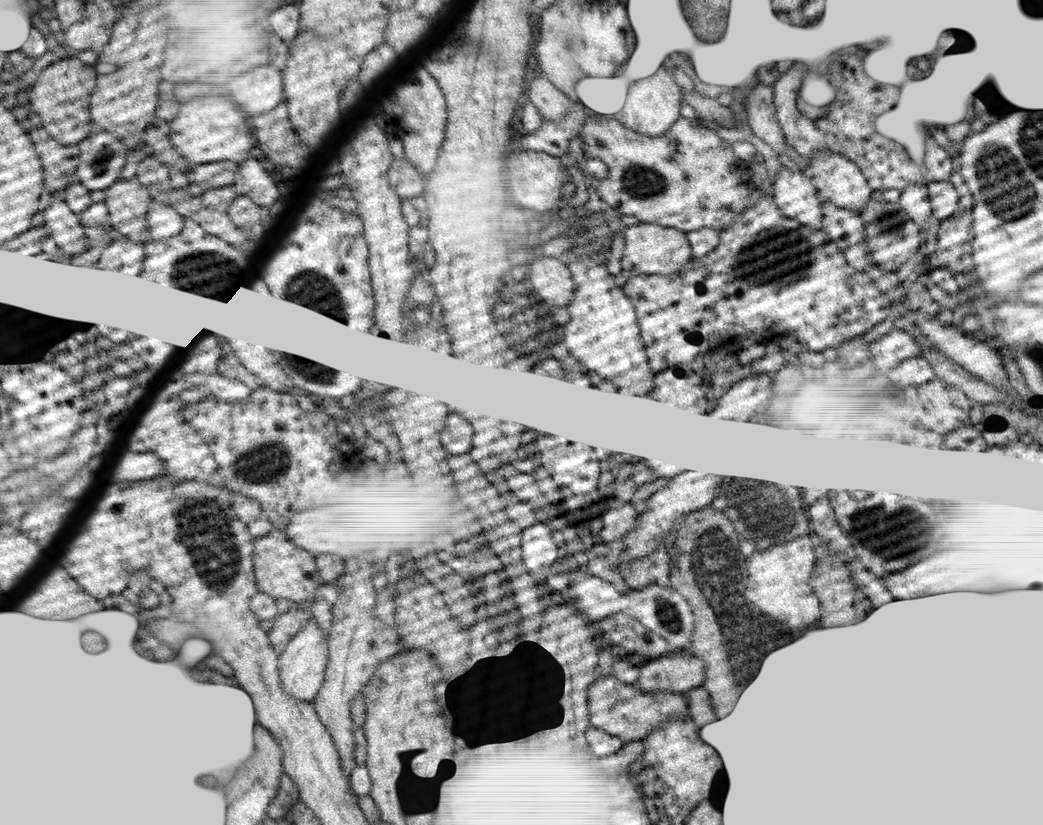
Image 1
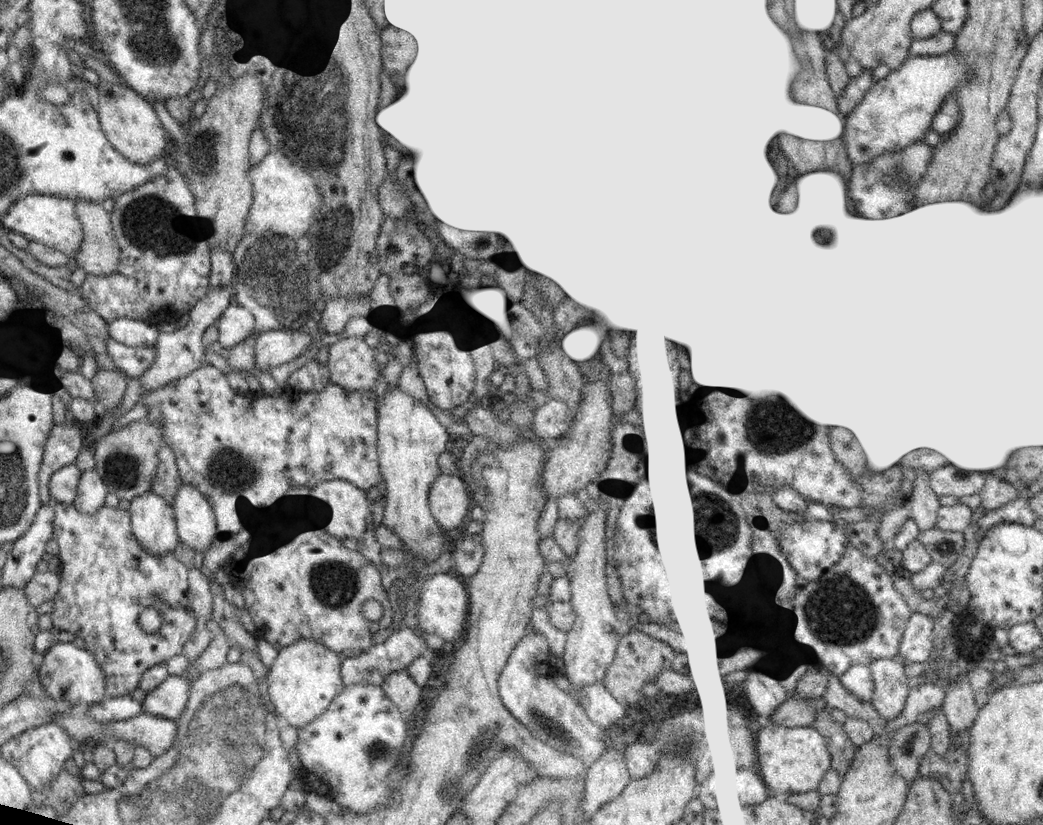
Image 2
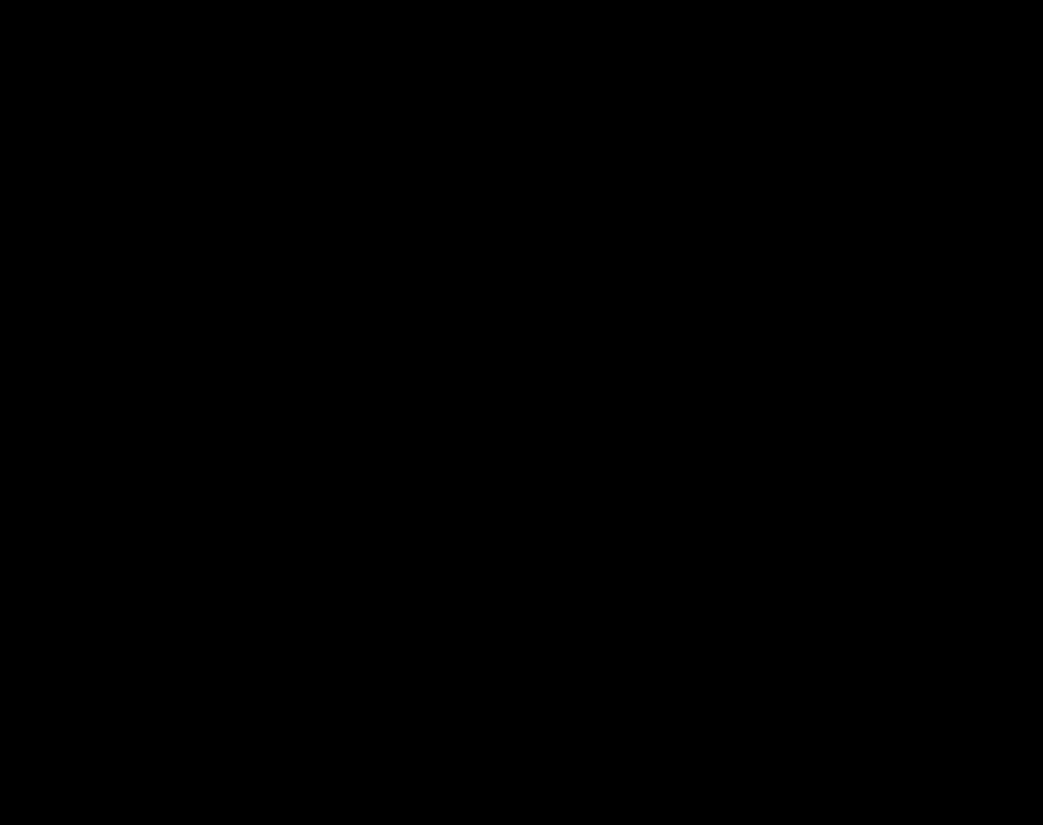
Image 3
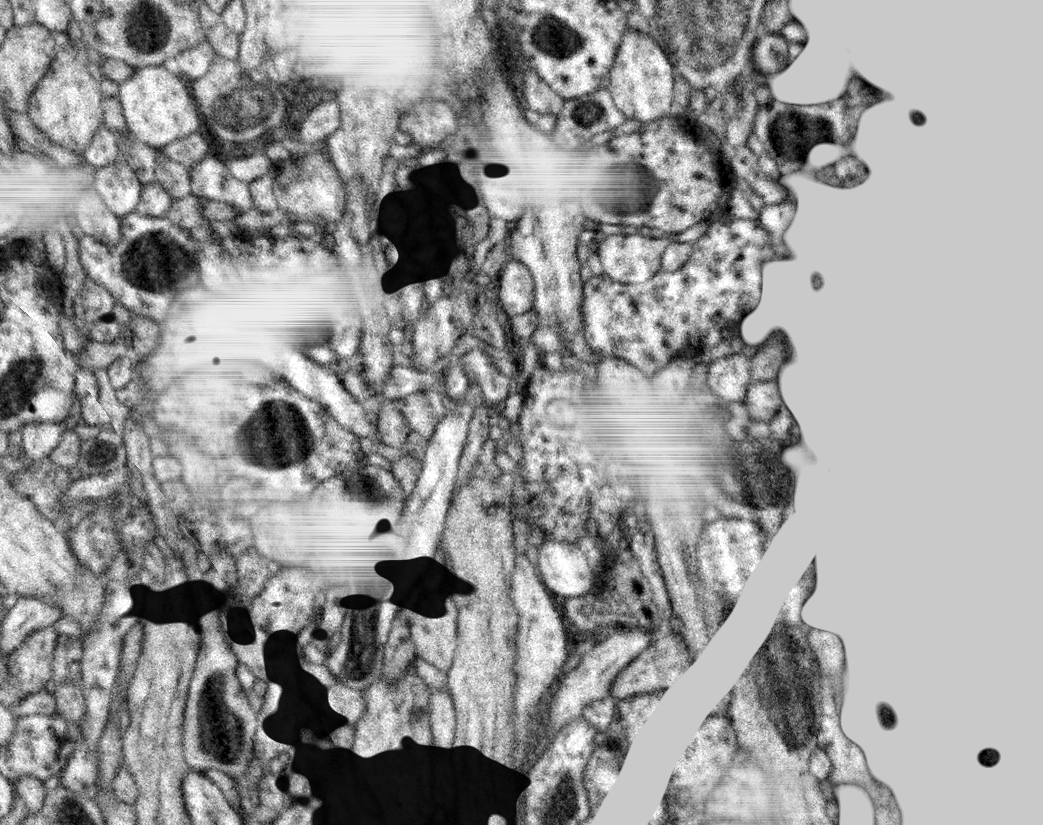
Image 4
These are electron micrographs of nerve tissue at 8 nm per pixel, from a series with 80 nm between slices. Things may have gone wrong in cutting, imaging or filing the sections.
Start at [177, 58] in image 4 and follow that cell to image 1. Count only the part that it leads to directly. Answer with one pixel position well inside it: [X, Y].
[260, 90]

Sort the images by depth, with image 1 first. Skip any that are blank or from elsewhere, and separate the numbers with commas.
1, 2, 4

